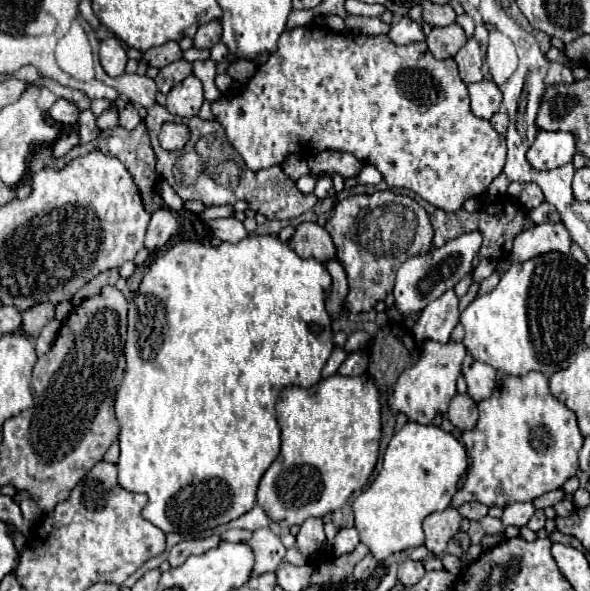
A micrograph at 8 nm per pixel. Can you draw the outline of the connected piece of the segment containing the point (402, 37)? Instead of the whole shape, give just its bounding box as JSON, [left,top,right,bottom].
[388,18,426,44]

